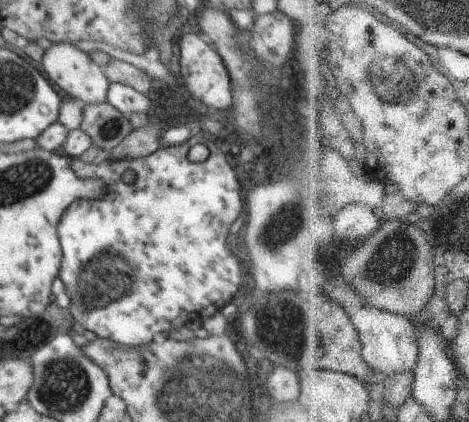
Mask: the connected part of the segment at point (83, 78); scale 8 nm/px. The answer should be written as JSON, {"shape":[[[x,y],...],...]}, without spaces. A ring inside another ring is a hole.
{"shape":[[[52,43],[44,51],[40,64],[44,68],[44,72],[48,74],[50,82],[54,86],[62,88],[74,100],[80,101],[84,105],[102,104],[106,102],[107,90],[111,82],[108,80],[104,70],[96,65],[90,54],[80,46]]]}

